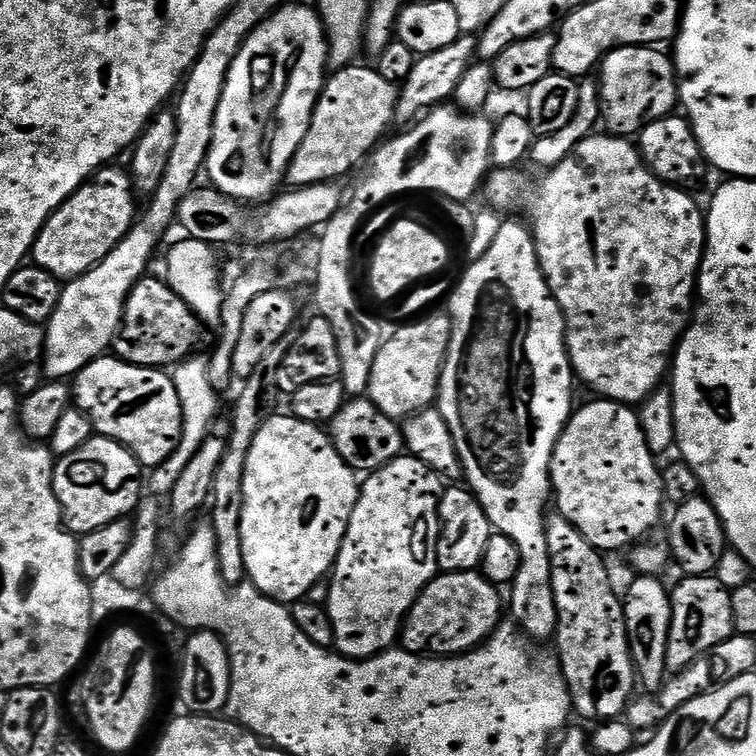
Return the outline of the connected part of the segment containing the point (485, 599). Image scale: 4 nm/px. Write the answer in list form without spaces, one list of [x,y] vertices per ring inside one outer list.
[[[479,571],[440,572],[426,585],[404,617],[403,651],[439,658],[458,656],[483,644],[502,623],[500,592],[501,589]]]

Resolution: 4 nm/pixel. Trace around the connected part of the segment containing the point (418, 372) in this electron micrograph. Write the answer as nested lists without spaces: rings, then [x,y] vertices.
[[[429,314],[400,327],[404,328],[381,343],[378,358],[374,358],[374,370],[370,370],[370,386],[366,393],[373,406],[397,422],[437,403],[440,371],[444,368],[452,337],[452,320],[446,314]]]

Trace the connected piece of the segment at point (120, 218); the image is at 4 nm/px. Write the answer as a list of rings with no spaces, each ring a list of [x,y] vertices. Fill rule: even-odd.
[[[113,166],[101,168],[78,191],[70,194],[70,198],[66,198],[66,202],[62,202],[62,206],[58,206],[54,214],[50,214],[38,238],[32,243],[31,263],[43,271],[48,271],[60,282],[69,282],[86,274],[96,264],[101,263],[132,229],[138,219],[136,200],[138,201],[138,196],[133,189],[131,175],[125,169]]]

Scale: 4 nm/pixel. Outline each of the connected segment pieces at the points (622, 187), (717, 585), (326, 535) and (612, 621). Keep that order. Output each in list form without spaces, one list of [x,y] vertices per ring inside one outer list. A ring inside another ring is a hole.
[[[593,134],[586,137],[562,162],[558,162],[552,168],[543,173],[540,184],[528,188],[528,180],[519,176],[519,171],[511,168],[496,168],[487,177],[483,185],[483,195],[488,195],[488,200],[493,209],[500,214],[512,214],[515,208],[521,208],[528,217],[526,223],[532,230],[532,237],[536,243],[536,254],[542,274],[550,286],[553,298],[564,315],[566,325],[566,339],[568,341],[568,357],[572,363],[572,371],[584,384],[593,388],[597,397],[606,400],[617,400],[619,404],[639,406],[665,383],[666,373],[670,368],[670,357],[674,349],[680,343],[680,337],[684,335],[692,319],[694,311],[694,297],[698,292],[698,277],[700,275],[700,263],[704,260],[706,247],[706,212],[703,207],[696,205],[696,200],[691,196],[691,191],[683,187],[667,184],[657,176],[645,164],[640,157],[639,147],[631,139],[614,136],[611,134]]]
[[[715,575],[684,576],[681,581],[670,592],[672,617],[670,638],[666,642],[666,666],[672,674],[681,672],[699,656],[734,635],[734,610],[730,610],[730,589]]]
[[[272,416],[261,423],[258,434],[254,434],[254,446],[250,446],[250,454],[246,454],[246,474],[242,478],[242,558],[247,579],[261,594],[268,596],[279,604],[291,606],[308,595],[310,586],[321,583],[331,573],[336,555],[344,541],[344,535],[350,522],[350,514],[354,514],[354,506],[360,497],[360,484],[357,473],[340,457],[332,444],[332,437],[319,424],[302,422],[297,416]]]
[[[559,514],[549,515],[544,529],[550,546],[556,603],[554,652],[572,695],[572,707],[577,717],[585,716],[595,722],[615,721],[627,713],[638,688],[621,597],[610,586],[610,578],[606,578],[604,556],[582,538],[569,520]]]

